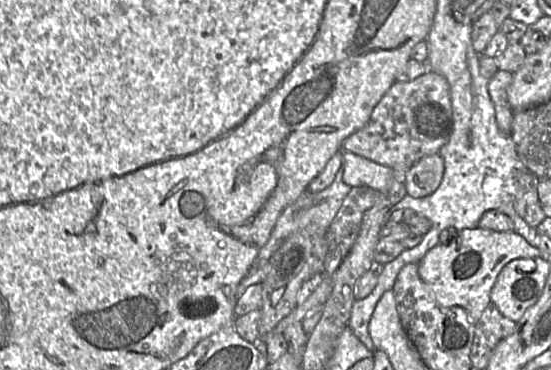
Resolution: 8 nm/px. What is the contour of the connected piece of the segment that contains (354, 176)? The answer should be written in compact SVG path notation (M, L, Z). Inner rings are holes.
M343 152L343 181L350 187L369 187L386 191L393 170L351 152Z

